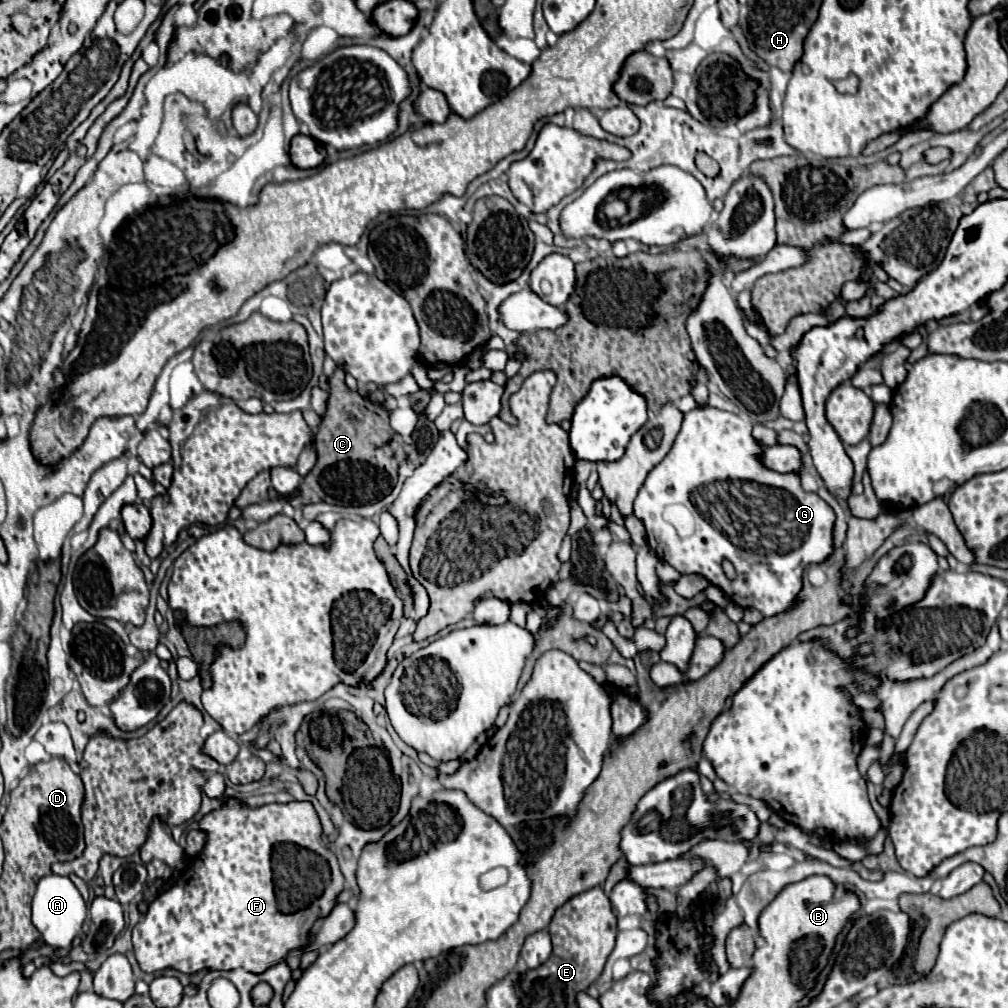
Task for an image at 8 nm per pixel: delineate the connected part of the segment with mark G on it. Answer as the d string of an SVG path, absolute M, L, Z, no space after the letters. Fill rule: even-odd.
M696 407L696 409L692 409L690 413L686 413L684 415L684 421L682 421L682 429L680 429L680 433L678 433L678 437L676 437L676 441L674 441L674 445L672 445L672 449L668 451L668 455L662 459L662 463L658 463L658 467L654 467L654 471L650 471L650 475L646 477L646 483L642 485L642 489L640 489L640 493L638 493L638 497L636 497L636 501L634 501L634 515L638 517L638 519L642 519L642 523L644 523L644 527L646 527L646 543L648 543L648 547L658 555L658 559L662 559L662 561L666 561L666 563L670 563L678 573L696 573L696 575L702 575L702 577L706 577L712 585L716 585L716 587L720 587L736 605L740 605L740 607L754 607L754 609L758 609L764 617L772 617L772 615L776 615L776 613L782 613L782 611L786 611L786 609L790 609L790 607L794 607L794 603L796 603L796 597L798 597L798 593L800 593L800 589L802 589L802 571L804 571L804 567L806 565L810 565L810 563L822 563L830 553L832 553L832 549L834 549L834 545L832 545L832 525L834 525L834 519L836 519L836 515L834 515L834 511L832 511L832 507L824 501L824 499L820 499L818 497L818 493L810 493L810 491L804 491L802 489L802 485L800 485L800 475L798 473L778 473L778 471L772 471L772 469L768 469L768 467L764 467L762 463L760 463L760 459L758 459L758 455L762 453L762 447L754 441L754 437L752 437L752 421L748 419L748 417L740 417L740 415L734 415L734 413L728 413L728 411L720 411L720 409L714 409L714 407ZM738 495L744 495L744 501L748 501L748 497L746 495L756 495L756 507L750 507L750 505L746 505L746 503L740 503L738 501ZM744 551L746 553L754 553L756 555L756 563L752 565L752 563L748 563L746 561L746 555L744 555ZM724 559L728 559L732 565L734 565L734 569L736 569L736 573L738 573L738 577L734 579L734 581L730 581L730 579L726 579L726 575L724 575L724 571L722 571L722 561Z

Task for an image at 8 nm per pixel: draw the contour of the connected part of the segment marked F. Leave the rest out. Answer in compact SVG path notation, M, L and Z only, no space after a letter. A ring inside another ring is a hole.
M230 797L220 809L204 815L198 829L206 833L204 849L190 861L192 867L188 863L178 881L150 903L146 915L132 931L140 969L154 973L172 967L192 975L202 969L220 971L242 967L252 973L262 973L286 959L288 951L306 945L312 923L332 911L336 905L334 895L344 885L337 857L330 851L328 837L322 833L314 805L310 801L290 801L248 807L240 799Z

